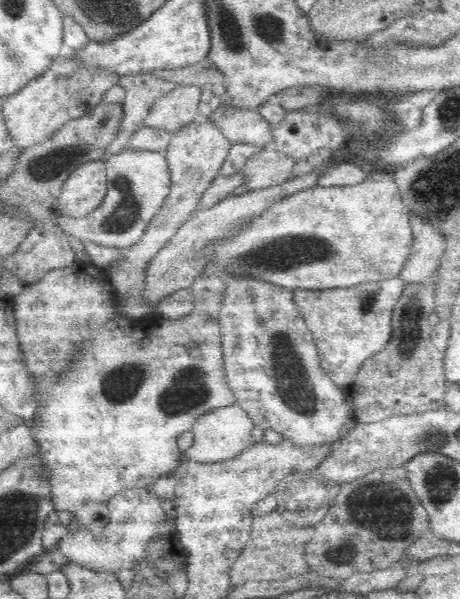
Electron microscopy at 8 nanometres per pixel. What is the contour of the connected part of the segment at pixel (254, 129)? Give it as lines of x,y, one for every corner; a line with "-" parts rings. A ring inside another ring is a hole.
221,104
207,117
207,121
217,125
223,135
235,143
247,143
255,147
272,147
274,137
268,121
259,115
258,110
235,108

